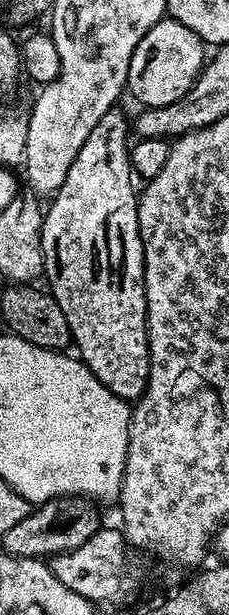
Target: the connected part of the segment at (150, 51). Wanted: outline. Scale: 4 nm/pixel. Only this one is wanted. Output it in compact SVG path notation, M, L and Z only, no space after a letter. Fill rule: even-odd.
M164 16L157 24L153 24L153 28L149 28L149 32L145 32L145 36L141 36L141 44L137 44L137 48L133 48L133 56L129 60L129 76L125 87L128 95L132 94L143 108L154 108L164 106L165 104L173 104L177 100L181 100L181 96L185 96L192 88L196 80L199 79L199 73L202 72L205 65L205 54L203 58L203 50L205 51L205 43L197 36L197 32L189 32L189 28L185 28L185 24L181 24L173 17Z

